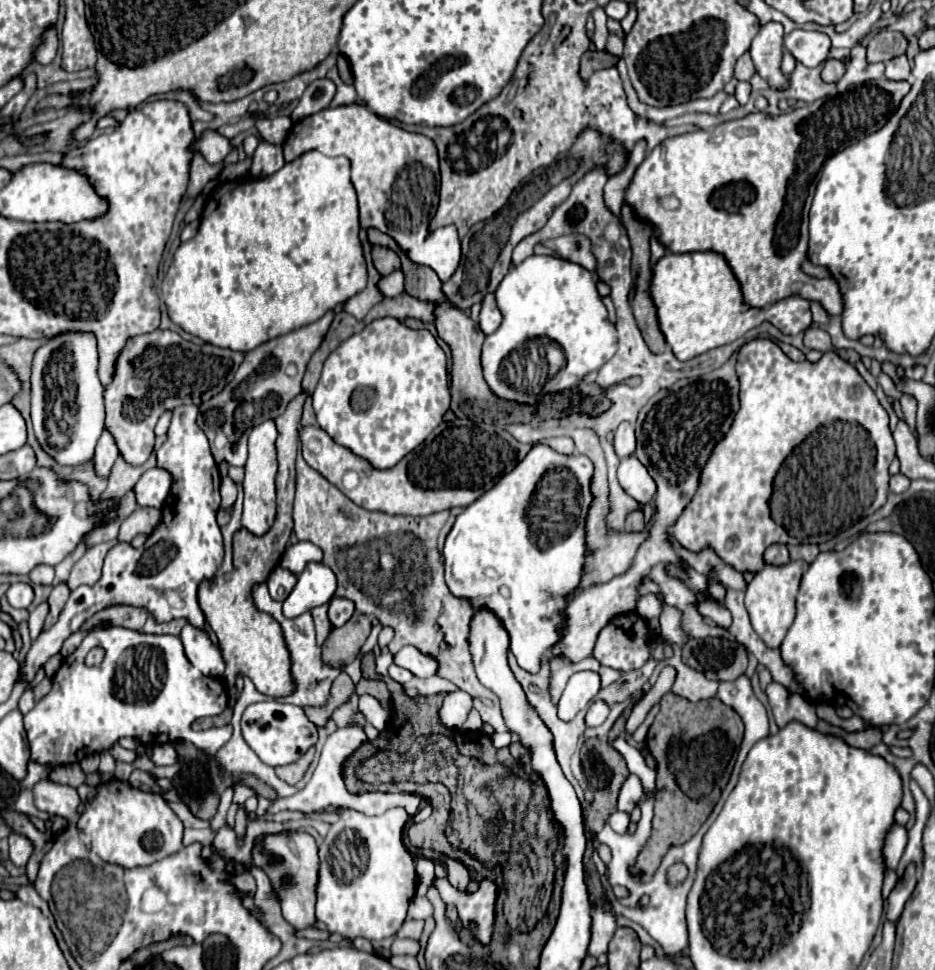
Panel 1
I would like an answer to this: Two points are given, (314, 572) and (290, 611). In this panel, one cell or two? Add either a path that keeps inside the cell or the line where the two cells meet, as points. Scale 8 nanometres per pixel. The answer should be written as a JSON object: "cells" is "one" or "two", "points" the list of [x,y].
{"cells":"one","points":[[312,578],[305,583]]}

